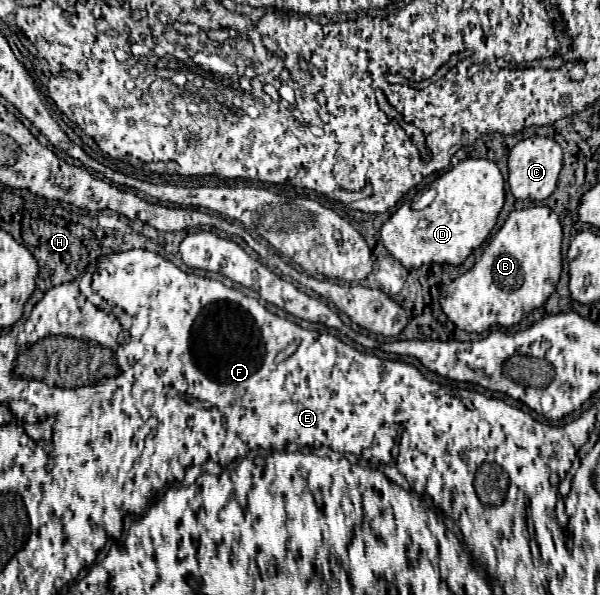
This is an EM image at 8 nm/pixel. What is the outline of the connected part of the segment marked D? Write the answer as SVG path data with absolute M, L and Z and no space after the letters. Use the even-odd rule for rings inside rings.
M464 159L442 173L431 186L437 192L432 205L414 210L408 203L402 203L380 229L384 247L404 267L426 263L460 265L486 239L504 205L504 179L490 159Z

